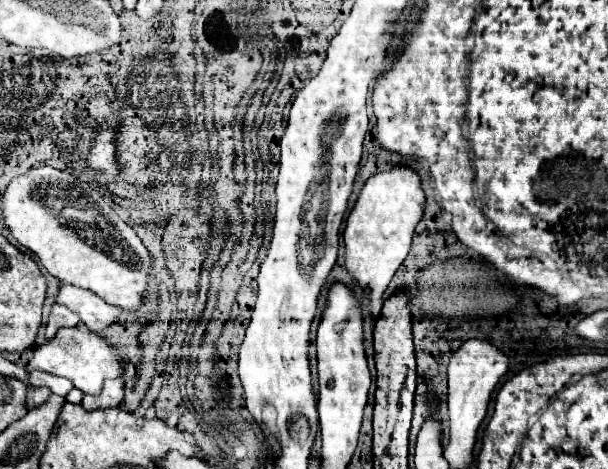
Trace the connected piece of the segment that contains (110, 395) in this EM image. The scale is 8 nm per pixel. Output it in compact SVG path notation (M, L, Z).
M116 377L104 383L100 395L84 395L82 407L88 411L106 409L106 407L120 407L124 401L124 379Z

